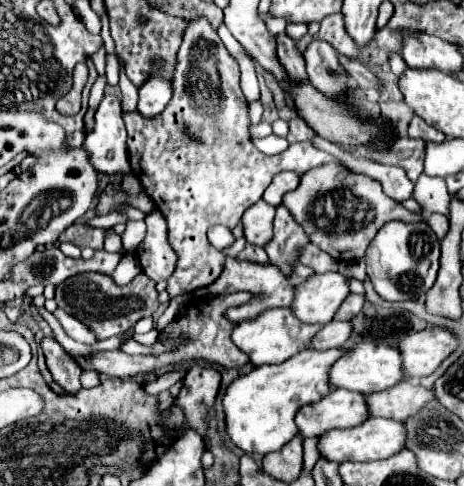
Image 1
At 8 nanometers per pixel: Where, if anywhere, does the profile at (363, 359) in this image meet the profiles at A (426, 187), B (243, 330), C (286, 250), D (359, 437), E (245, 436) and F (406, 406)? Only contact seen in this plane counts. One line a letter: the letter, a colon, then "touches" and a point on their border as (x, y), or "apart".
A: apart
B: apart
C: apart
D: apart
E: touches (332, 366)
F: touches (383, 390)

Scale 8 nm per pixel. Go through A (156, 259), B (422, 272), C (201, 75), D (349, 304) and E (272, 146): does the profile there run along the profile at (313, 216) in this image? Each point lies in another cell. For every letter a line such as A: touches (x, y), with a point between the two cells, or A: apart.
A: apart
B: touches (388, 223)
C: touches (310, 169)
D: apart
E: apart

